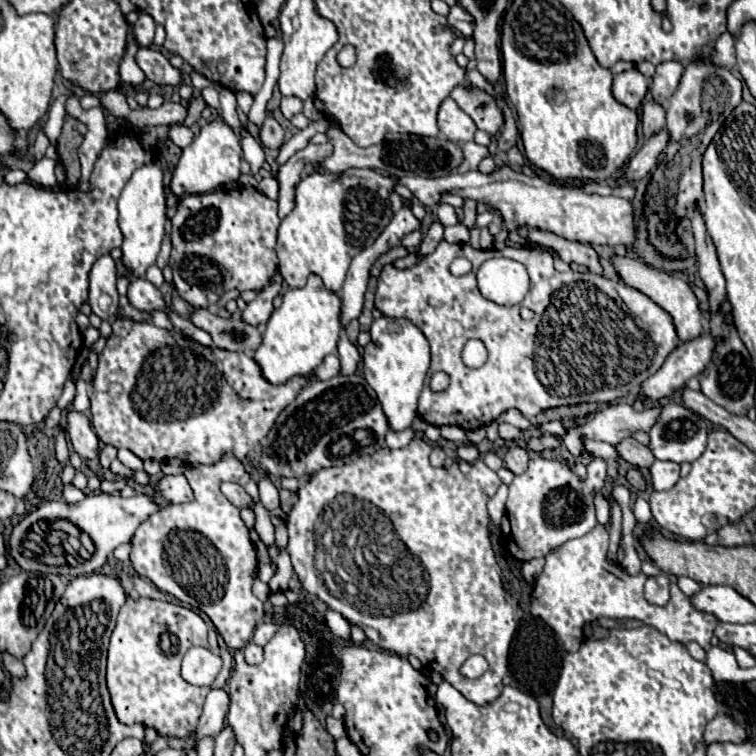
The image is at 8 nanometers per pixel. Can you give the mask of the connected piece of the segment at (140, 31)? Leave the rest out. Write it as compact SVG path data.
M141 12L139 20L135 22L135 38L137 38L137 42L139 42L141 46L151 46L153 32L155 32L155 22L153 22L153 18Z

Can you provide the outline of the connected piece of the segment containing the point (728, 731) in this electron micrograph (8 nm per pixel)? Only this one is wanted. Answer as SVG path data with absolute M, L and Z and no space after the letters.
M719 714L715 720L711 720L705 728L705 748L711 744L743 744L747 740L747 732L741 724L733 722L729 716Z

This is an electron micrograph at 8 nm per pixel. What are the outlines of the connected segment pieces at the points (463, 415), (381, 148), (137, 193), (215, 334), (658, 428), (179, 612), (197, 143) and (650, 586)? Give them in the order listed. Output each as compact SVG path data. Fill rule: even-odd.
M443 240L433 254L421 258L415 266L407 270L397 270L393 264L387 264L379 274L375 306L385 316L411 320L417 328L421 328L431 346L431 366L427 372L427 382L419 396L419 416L435 426L457 424L463 430L475 430L483 424L489 424L509 408L519 408L527 418L535 418L541 410L555 406L581 402L613 402L639 388L643 380L647 380L663 366L669 352L679 346L677 330L673 328L671 316L651 298L621 282L597 278L597 274L591 272L557 272L551 254L541 248L507 246L505 250L473 250L469 244L447 244ZM455 256L465 256L467 260L471 260L473 270L461 278L453 276L449 266ZM497 256L517 260L527 268L531 276L531 288L525 296L523 306L535 312L533 320L523 320L519 316L519 306L499 306L483 300L481 292L477 292L477 268L485 260ZM469 338L479 338L489 352L487 362L477 370L471 370L461 362L461 350ZM439 370L451 376L451 384L445 392L435 394L429 388L429 378Z
M329 128L327 134L333 140L333 154L325 158L323 166L319 166L325 172L333 172L333 174L341 174L349 168L373 168L373 170L381 170L385 174L391 176L425 176L425 178L437 178L437 176L447 176L453 174L455 168L461 164L461 148L451 142L451 140L443 140L443 138L421 138L421 136L413 136L413 134L389 134L385 136L385 140L381 144L369 146L369 148L361 148L357 144L353 144L349 140L349 136L345 136L345 132L341 132L339 128Z
M159 160L141 166L133 172L119 196L119 226L123 232L123 264L133 270L135 276L145 276L147 268L155 264L165 236L165 196L163 196L163 172Z
M195 310L191 322L207 330L213 338L213 344L231 352L249 352L255 350L261 342L261 334L255 326L243 324L239 318L221 318L209 310Z
M665 404L659 406L659 418L649 430L649 448L657 460L671 460L671 462L693 462L697 460L707 444L707 422L685 408L683 404Z
M127 598L111 634L107 658L107 686L115 714L123 724L143 724L167 738L185 738L195 730L205 696L213 688L225 688L233 658L229 652L221 652L223 668L215 682L211 686L193 686L179 674L181 658L191 646L209 648L207 624L197 612L161 600Z
M215 120L209 122L201 128L201 132L195 136L193 144L183 148L183 154L175 166L173 180L171 180L171 190L175 196L183 198L189 194L205 194L213 192L219 186L233 184L239 180L239 160L241 160L241 144L233 130L223 122Z
M665 576L647 578L645 600L649 600L649 604L657 604L657 606L667 604L669 602L669 580Z

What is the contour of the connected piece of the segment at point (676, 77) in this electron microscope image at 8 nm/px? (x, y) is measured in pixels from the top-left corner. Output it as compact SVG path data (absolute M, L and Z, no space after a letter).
M679 60L661 62L653 76L653 86L651 86L653 100L667 102L669 96L675 92L677 84L681 80L681 74L683 74L683 64Z

